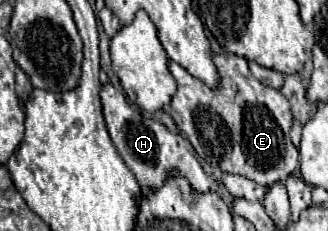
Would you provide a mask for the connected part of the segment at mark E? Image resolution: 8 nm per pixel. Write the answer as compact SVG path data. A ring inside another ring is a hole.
M217 54L215 66L219 72L219 86L209 88L205 82L193 78L189 72L185 72L177 62L169 62L169 72L173 74L177 82L177 92L171 98L171 118L175 120L177 128L187 136L195 152L207 162L207 164L219 164L223 172L245 176L257 184L273 186L277 182L283 182L289 174L295 172L299 162L299 152L295 144L289 138L291 130L291 104L289 100L275 88L263 86L249 70L249 64L241 56L223 56Z

